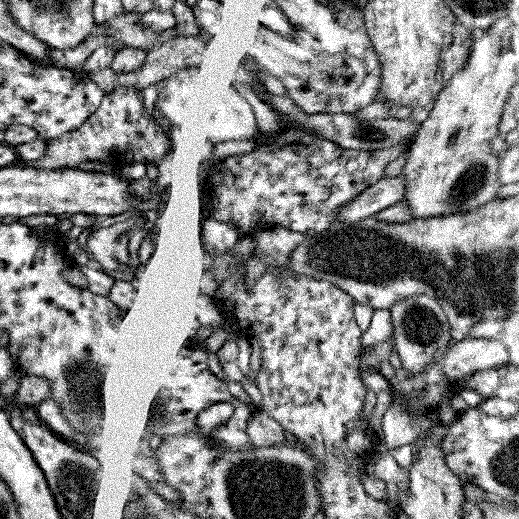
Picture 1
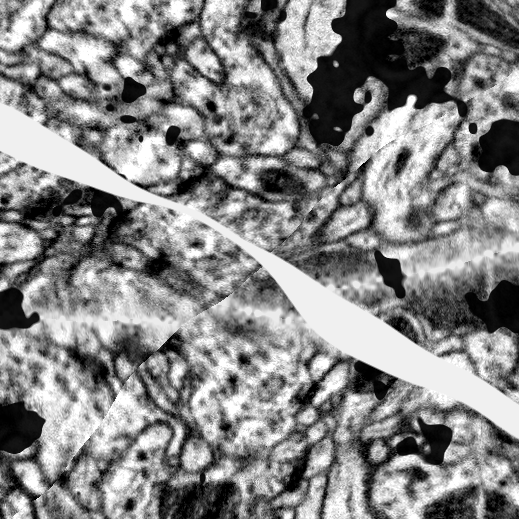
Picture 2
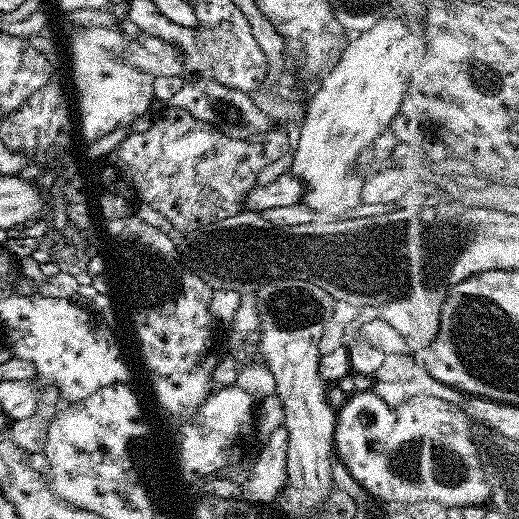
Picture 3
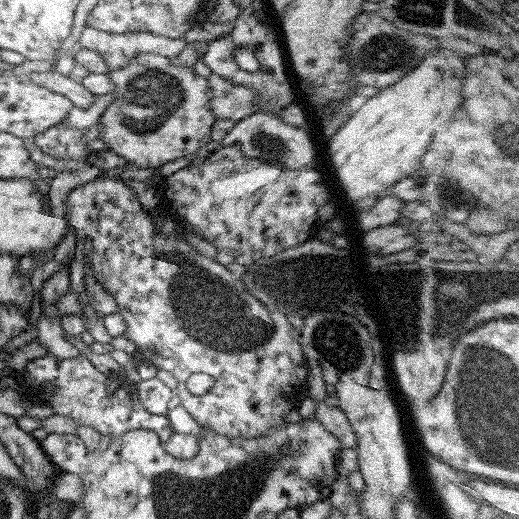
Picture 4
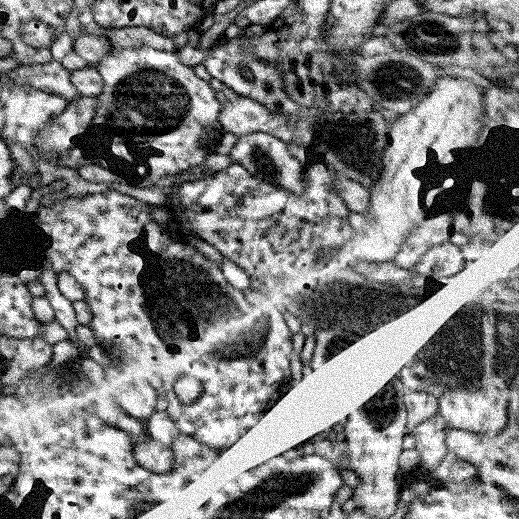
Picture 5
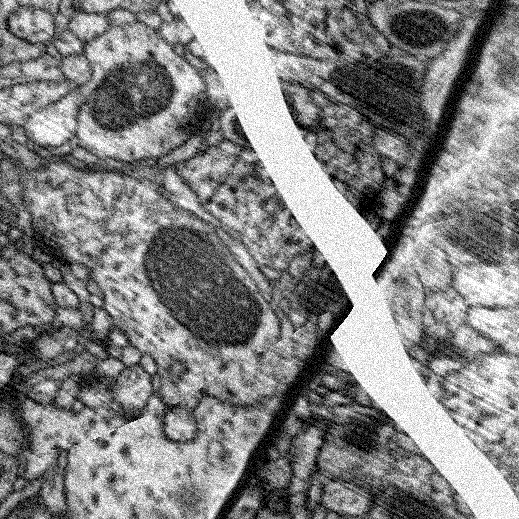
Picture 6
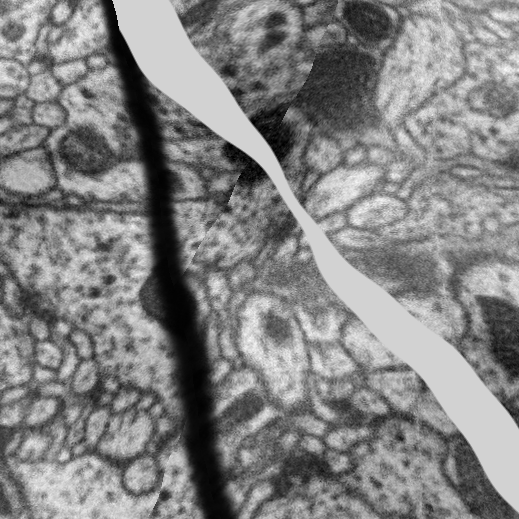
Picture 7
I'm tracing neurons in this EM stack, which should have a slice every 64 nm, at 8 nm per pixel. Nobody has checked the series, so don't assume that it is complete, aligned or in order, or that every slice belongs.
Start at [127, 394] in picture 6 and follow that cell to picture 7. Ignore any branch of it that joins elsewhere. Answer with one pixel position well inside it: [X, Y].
[128, 436]

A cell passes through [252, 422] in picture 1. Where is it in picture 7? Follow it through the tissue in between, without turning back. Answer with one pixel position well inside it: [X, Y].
[140, 474]

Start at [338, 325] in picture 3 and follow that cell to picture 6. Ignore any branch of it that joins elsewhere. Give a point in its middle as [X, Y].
[435, 274]

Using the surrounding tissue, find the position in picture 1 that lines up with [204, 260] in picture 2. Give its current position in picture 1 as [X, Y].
[296, 206]

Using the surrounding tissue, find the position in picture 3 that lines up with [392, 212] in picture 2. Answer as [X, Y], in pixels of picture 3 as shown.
[317, 194]

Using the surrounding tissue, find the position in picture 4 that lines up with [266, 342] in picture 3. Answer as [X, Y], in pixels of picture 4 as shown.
[347, 391]

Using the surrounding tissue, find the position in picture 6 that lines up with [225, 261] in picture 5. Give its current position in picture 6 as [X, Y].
[223, 233]

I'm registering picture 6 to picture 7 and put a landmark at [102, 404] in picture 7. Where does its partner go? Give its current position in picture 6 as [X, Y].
[113, 358]

